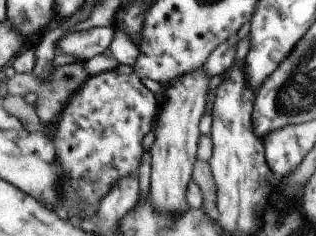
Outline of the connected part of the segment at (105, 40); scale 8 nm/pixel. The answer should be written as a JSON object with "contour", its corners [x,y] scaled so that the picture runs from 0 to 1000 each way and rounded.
{"contour":[[[361,110],[297,114],[275,131],[234,131],[203,148],[180,178],[184,229],[225,229],[272,263],[335,220],[361,169]]]}

